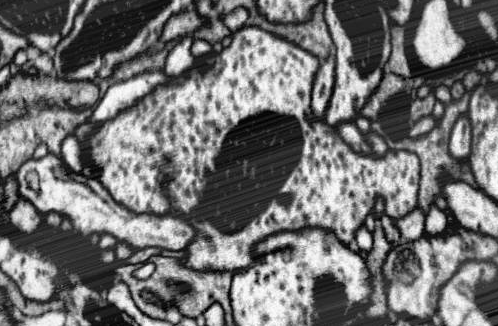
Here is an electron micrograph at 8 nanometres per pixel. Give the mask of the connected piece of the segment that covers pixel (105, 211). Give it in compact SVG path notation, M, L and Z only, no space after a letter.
M46 155L44 159L30 159L26 161L18 173L16 179L20 183L20 195L28 199L40 213L62 213L72 221L72 227L78 235L90 237L92 233L110 233L118 241L126 241L134 249L144 249L144 247L160 247L160 249L174 249L180 251L184 249L192 237L194 229L180 217L176 215L136 215L116 203L112 195L104 189L104 185L98 179L88 179L82 173L70 171L64 161L56 155Z

